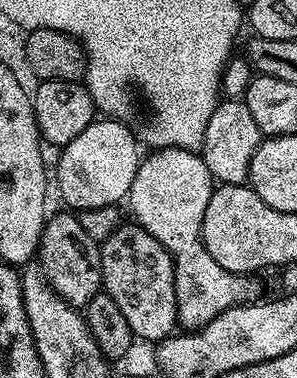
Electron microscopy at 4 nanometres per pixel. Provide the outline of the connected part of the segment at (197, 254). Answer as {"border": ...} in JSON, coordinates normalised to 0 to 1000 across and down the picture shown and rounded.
{"border":[[[562,389],[525,394],[498,407],[458,450],[455,474],[428,521],[428,542],[434,540],[448,566],[444,579],[579,672],[599,860],[620,876],[663,876],[751,820],[862,791],[865,757],[828,728],[751,714],[751,704],[741,704],[724,683],[710,683],[690,643],[680,640],[684,574],[694,566],[697,540],[710,529],[724,479],[673,405],[646,394]]]}

